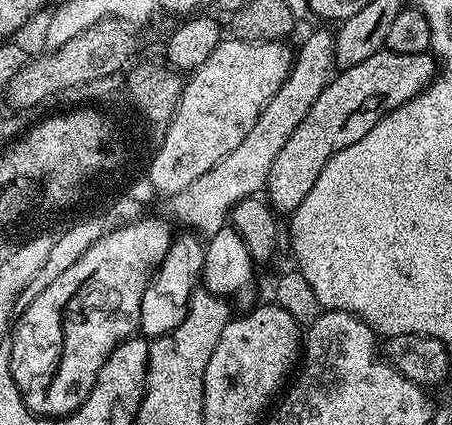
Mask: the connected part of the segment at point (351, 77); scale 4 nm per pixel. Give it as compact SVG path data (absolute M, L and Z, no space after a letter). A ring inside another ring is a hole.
M388 48L372 55L372 59L364 59L364 63L356 63L356 67L341 70L320 91L320 99L300 119L300 127L288 135L288 143L280 147L280 155L276 155L272 171L268 171L264 190L270 208L282 215L294 213L304 203L308 191L312 191L312 183L320 179L320 171L324 171L332 155L344 151L344 147L352 147L352 143L360 143L384 115L411 101L435 76L433 52L395 53Z

